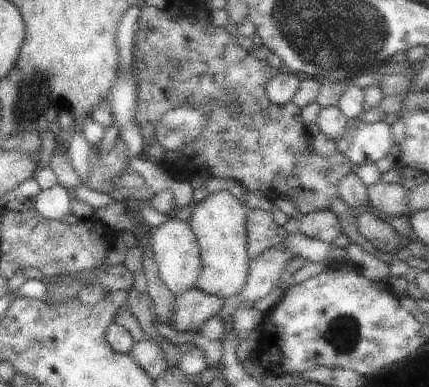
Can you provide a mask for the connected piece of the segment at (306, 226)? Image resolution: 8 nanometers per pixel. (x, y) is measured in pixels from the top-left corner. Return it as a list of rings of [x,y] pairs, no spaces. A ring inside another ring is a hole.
[[[329,209],[300,214],[297,221],[301,234],[324,243],[331,243],[342,234],[337,214]]]

